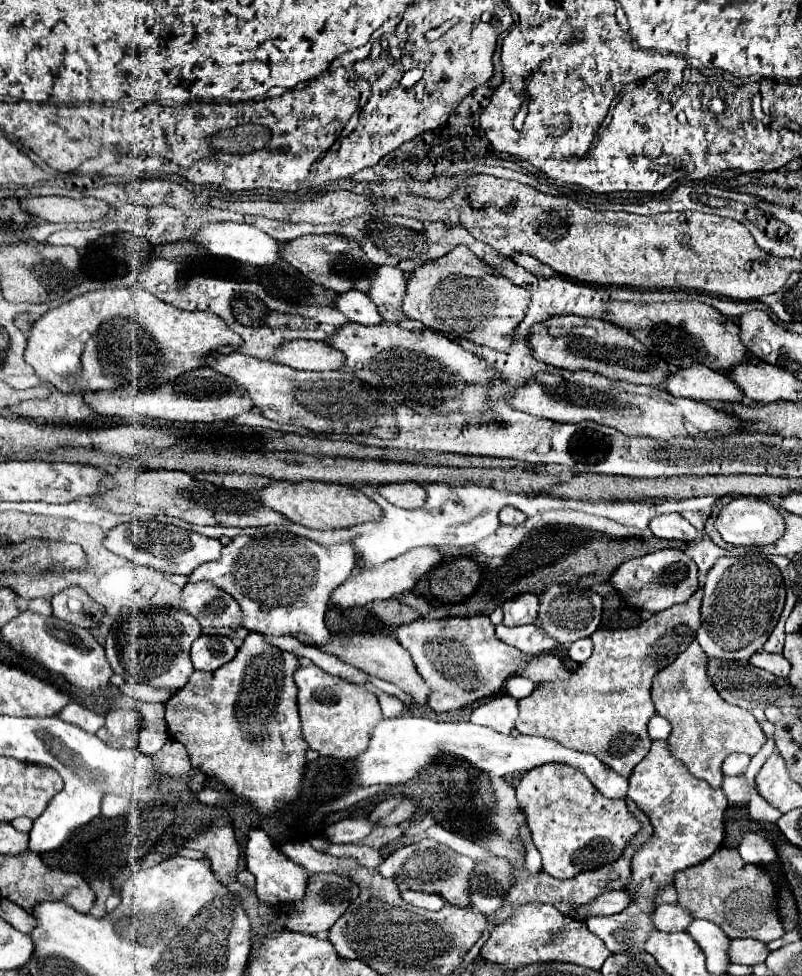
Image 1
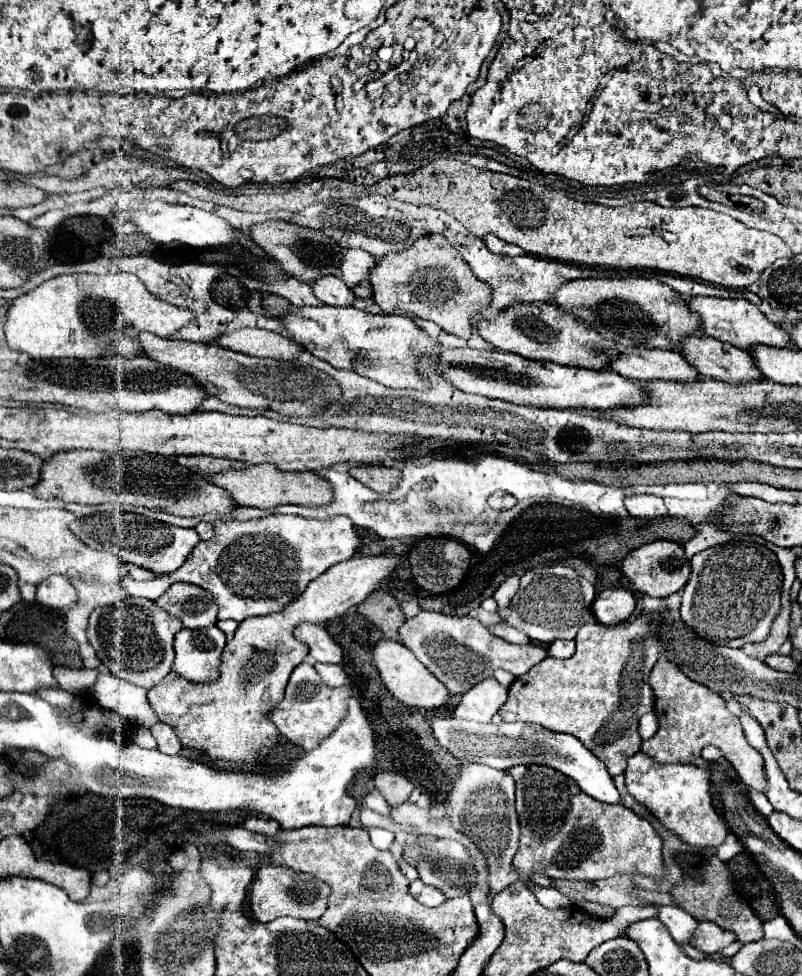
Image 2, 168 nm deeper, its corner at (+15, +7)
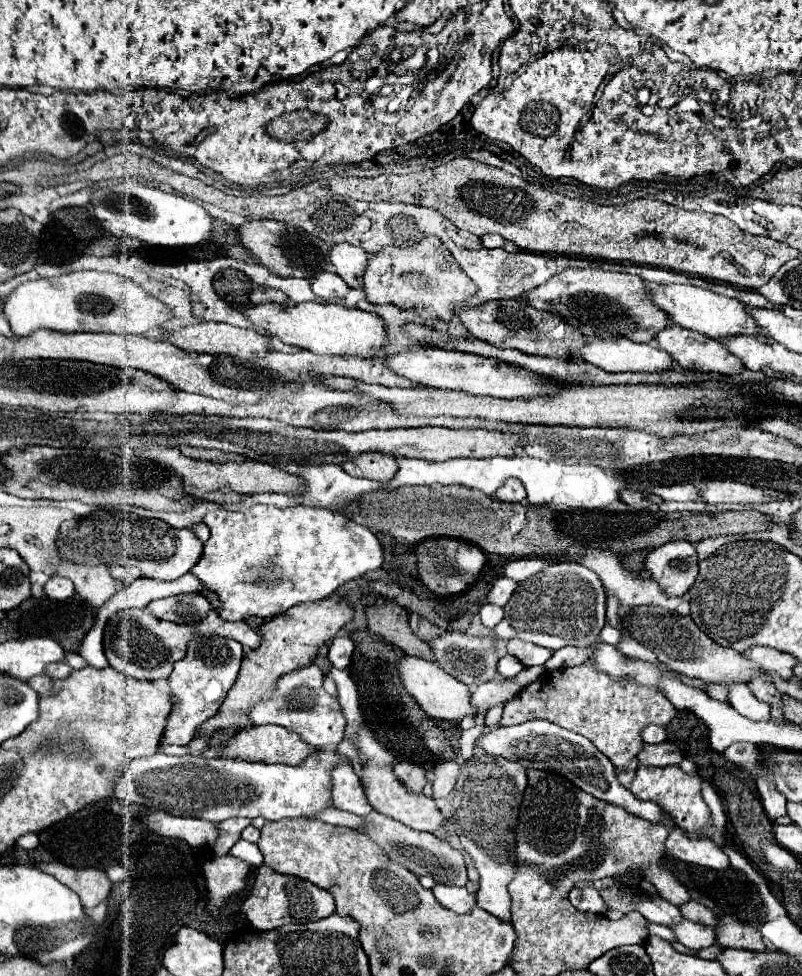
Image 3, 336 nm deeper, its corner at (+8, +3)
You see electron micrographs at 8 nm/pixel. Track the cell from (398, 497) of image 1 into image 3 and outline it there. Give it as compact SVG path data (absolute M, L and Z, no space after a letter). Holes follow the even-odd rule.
M367 452L367 454L359 454L353 460L345 462L343 470L347 474L351 474L351 476L387 482L387 480L391 480L395 476L399 466L397 466L393 456L383 456L383 454L377 454L377 452Z

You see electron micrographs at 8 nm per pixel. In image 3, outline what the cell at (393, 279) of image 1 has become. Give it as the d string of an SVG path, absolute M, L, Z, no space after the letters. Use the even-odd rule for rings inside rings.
M335 244L331 248L331 264L335 272L347 282L349 288L361 288L363 272L367 270L369 254L363 248L351 244Z

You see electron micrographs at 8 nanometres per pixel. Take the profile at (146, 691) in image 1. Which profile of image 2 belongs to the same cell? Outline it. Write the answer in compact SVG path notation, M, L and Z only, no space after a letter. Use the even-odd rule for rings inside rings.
M56 666L52 674L56 682L60 684L60 688L72 694L88 690L96 682L96 676L98 676L96 670L86 670L86 668L76 670L76 668L66 668L66 666Z

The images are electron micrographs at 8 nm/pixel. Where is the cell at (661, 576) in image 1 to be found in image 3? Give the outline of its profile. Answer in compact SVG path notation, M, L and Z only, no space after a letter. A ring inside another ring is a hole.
M667 542L645 558L645 570L667 596L683 596L697 578L697 552L691 542Z

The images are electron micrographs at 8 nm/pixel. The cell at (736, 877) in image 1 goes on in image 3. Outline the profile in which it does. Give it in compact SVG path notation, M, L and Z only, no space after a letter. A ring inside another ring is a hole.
M723 914L717 922L717 942L725 948L743 948L753 952L763 952L765 942L759 930L751 928L743 920L731 914Z

